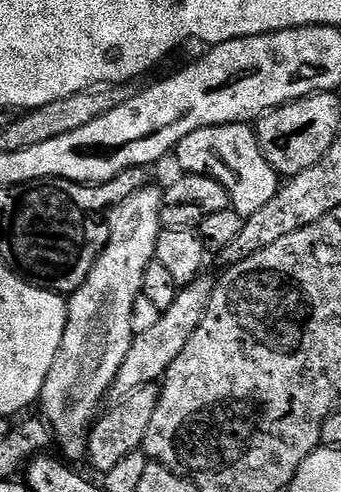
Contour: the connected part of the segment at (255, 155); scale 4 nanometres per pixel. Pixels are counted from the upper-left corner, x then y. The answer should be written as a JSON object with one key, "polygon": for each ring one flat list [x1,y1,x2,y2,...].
{"polygon":[[243,122,199,128,199,132,183,136,175,151,176,158,185,174,202,174,211,180,219,180,219,184,227,188,232,209,238,210,244,219,259,212,263,204,271,204,283,185,277,169,261,151,256,129]]}

